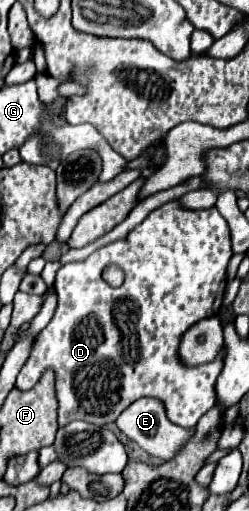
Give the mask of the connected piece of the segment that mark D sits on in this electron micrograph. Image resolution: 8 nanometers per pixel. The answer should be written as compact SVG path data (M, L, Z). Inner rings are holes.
M170 201L166 205L162 205L160 209L154 209L150 211L150 215L140 223L140 227L132 229L124 239L118 239L114 243L108 243L100 249L96 249L88 259L84 261L72 261L72 263L64 263L58 273L56 273L56 281L54 281L54 291L58 295L58 307L56 307L56 313L54 317L50 319L50 323L36 335L34 343L32 343L32 349L30 349L30 355L24 363L24 367L20 369L18 373L18 379L16 379L16 387L26 391L30 387L34 387L42 373L46 369L52 369L56 373L56 379L58 379L58 425L64 427L68 425L70 421L76 421L76 419L82 419L82 421L88 421L88 423L94 423L94 425L106 425L106 423L112 423L116 421L116 417L136 399L140 397L158 397L164 401L166 409L168 409L168 419L172 419L176 425L180 427L192 427L198 423L198 419L212 409L212 405L216 403L216 395L214 395L214 383L216 383L216 377L220 375L220 369L222 369L222 363L220 359L216 359L216 363L206 363L202 367L184 367L182 363L178 363L178 355L176 355L176 349L178 349L178 343L182 333L194 325L196 321L200 319L206 319L206 317L214 317L222 305L222 297L224 297L224 285L226 285L226 265L232 257L232 249L230 249L230 233L228 233L228 223L226 219L218 213L216 207L210 207L210 209L200 209L200 211L192 211L192 209L182 209L176 201ZM108 265L116 265L124 271L126 279L124 283L114 289L110 287L104 279L102 279L102 271L108 267Z

